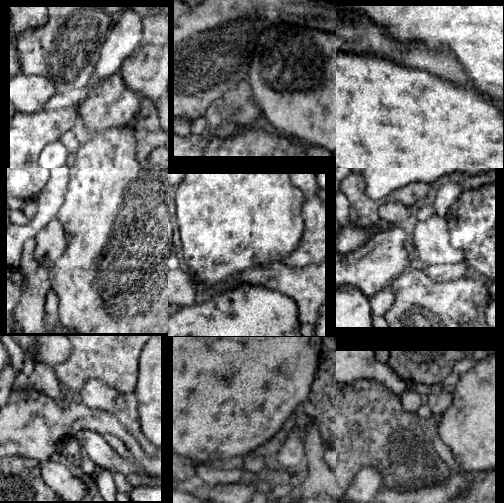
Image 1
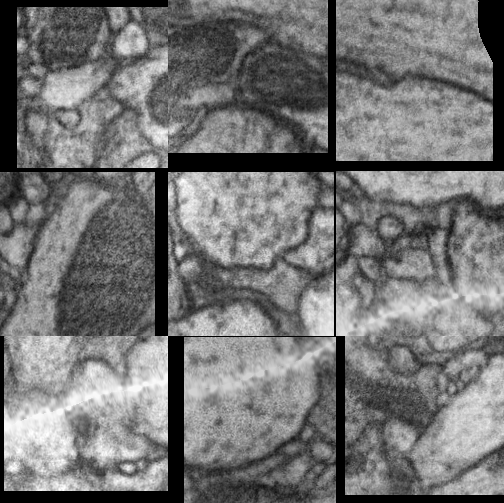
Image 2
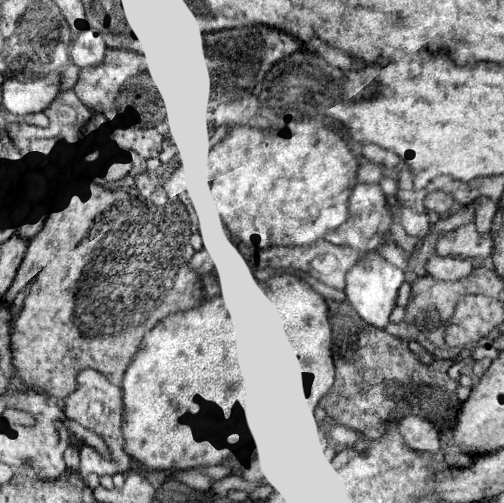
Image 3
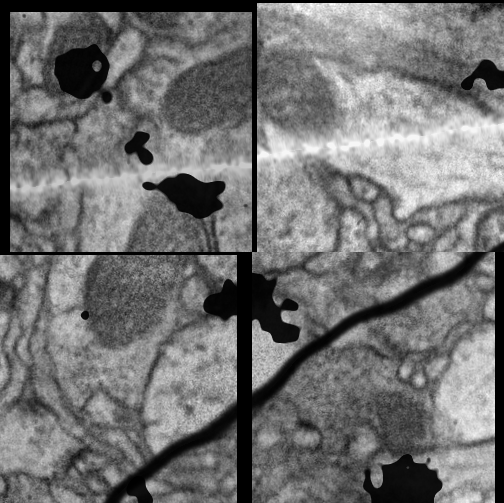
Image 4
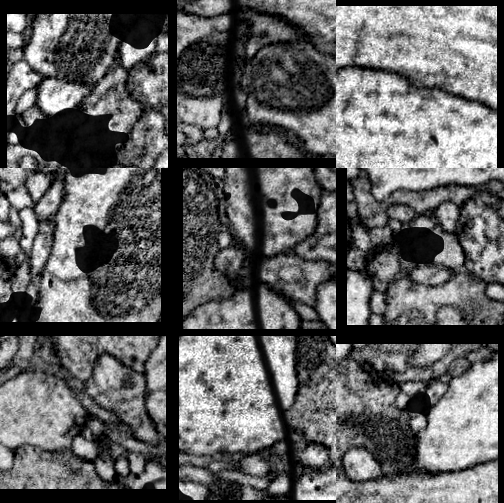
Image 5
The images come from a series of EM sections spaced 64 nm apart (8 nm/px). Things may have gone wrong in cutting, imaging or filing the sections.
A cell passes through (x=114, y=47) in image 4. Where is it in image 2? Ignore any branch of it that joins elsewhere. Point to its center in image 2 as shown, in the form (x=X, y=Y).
(x=130, y=44)

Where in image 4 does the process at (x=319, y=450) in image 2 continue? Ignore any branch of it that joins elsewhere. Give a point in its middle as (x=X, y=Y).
(x=308, y=438)

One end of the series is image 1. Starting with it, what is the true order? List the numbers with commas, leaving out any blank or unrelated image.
1, 4, 5, 3, 2

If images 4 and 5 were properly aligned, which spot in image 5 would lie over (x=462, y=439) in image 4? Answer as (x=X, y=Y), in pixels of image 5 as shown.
(x=456, y=463)

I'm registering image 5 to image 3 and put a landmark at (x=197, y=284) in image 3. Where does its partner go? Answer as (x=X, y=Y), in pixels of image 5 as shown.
(x=225, y=278)

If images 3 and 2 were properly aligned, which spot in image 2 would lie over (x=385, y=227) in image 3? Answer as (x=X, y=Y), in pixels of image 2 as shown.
(x=343, y=249)

